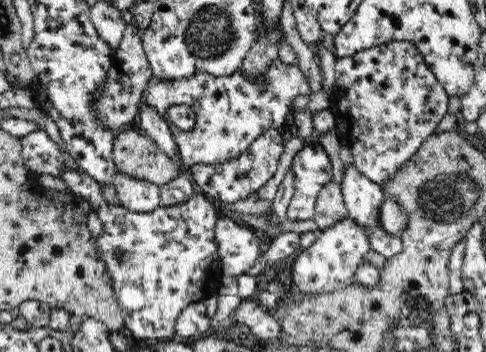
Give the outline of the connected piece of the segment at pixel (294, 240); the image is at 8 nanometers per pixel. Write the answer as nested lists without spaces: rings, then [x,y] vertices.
[[[284,232],[280,233],[273,241],[268,250],[258,258],[255,265],[248,268],[241,275],[256,277],[263,273],[268,263],[275,264],[282,259],[291,260],[300,250],[300,233]]]

